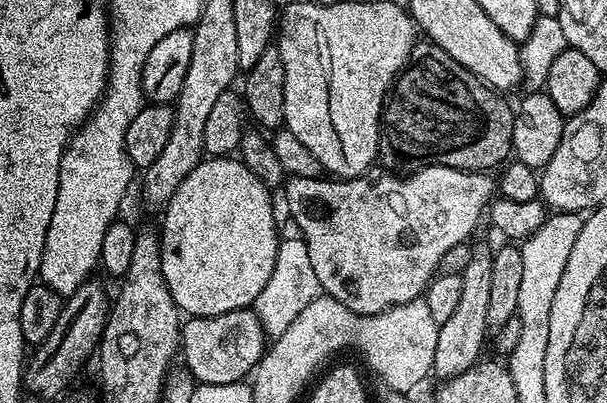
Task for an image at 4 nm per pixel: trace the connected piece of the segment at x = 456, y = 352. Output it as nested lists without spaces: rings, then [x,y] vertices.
[[[475,249],[471,256],[471,262],[461,273],[463,284],[461,285],[460,300],[453,310],[452,316],[439,325],[433,377],[445,380],[472,368],[474,363],[483,357],[482,345],[486,342],[486,330],[490,326],[488,320],[488,299],[492,289],[492,254],[488,249]]]

